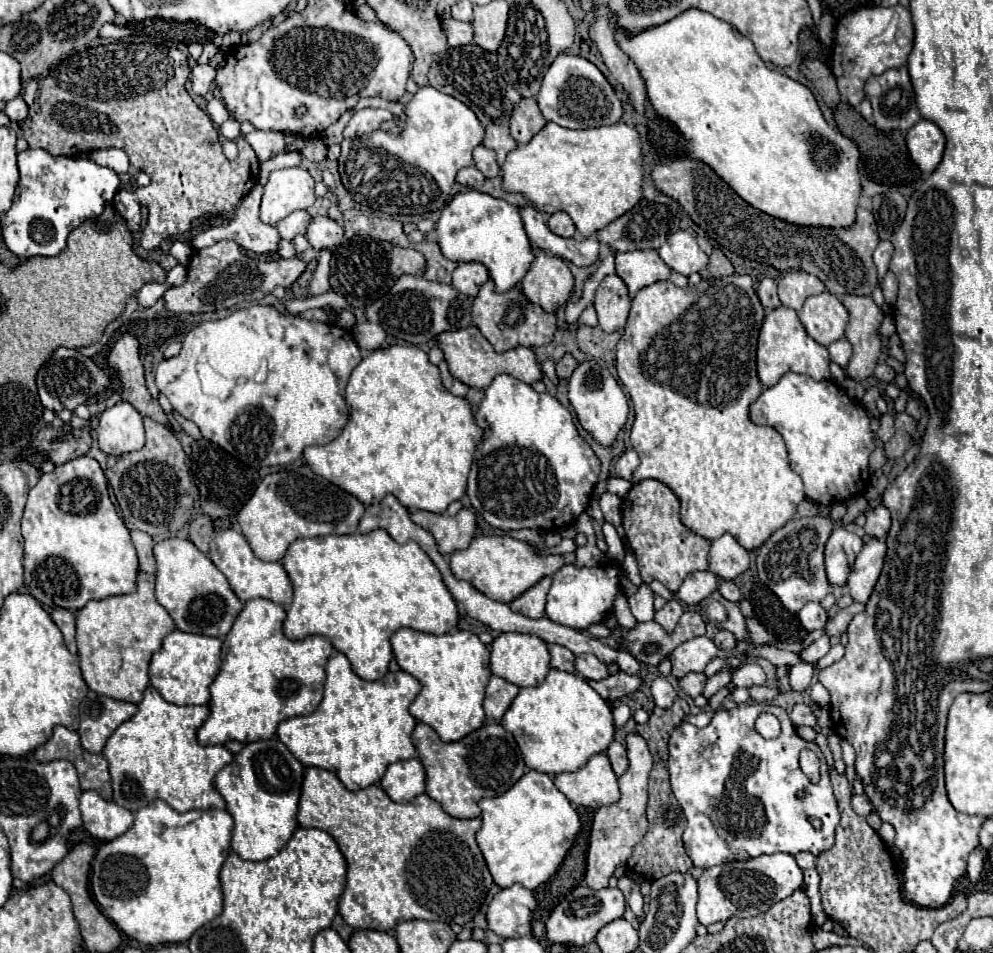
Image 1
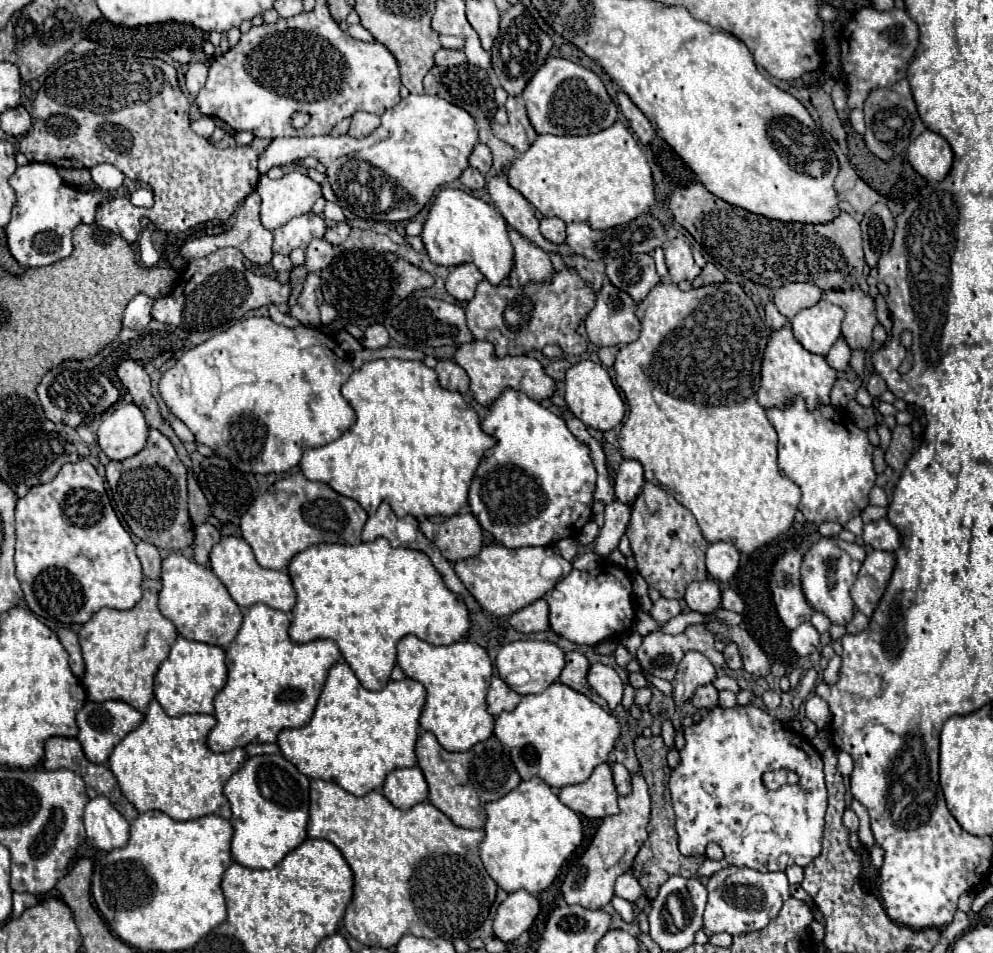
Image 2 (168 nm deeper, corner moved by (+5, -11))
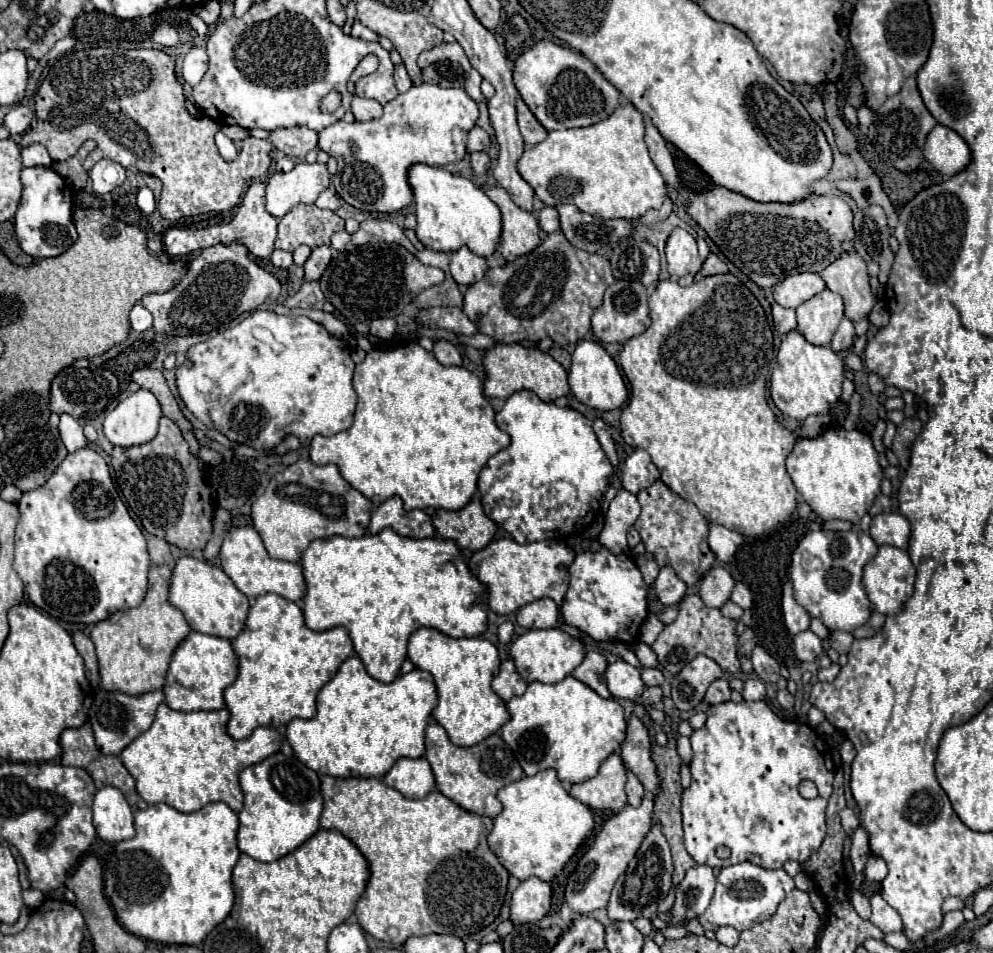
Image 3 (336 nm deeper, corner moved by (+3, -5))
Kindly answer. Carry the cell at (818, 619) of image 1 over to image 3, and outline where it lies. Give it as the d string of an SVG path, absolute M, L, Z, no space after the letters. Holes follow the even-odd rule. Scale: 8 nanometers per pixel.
M810 629L800 631L798 635L794 635L794 653L800 661L814 661L818 659L824 649L822 649L822 641L818 635L814 635Z

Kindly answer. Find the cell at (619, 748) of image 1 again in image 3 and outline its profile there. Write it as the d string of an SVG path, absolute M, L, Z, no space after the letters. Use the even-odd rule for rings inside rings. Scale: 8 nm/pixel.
M626 769L626 795L628 795L628 803L630 805L640 805L642 797L644 797L644 785L638 781L638 777Z

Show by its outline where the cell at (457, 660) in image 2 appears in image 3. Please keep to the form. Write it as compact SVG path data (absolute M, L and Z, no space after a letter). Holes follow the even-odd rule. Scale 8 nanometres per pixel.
M420 627L410 635L408 659L416 669L428 671L434 677L438 691L438 705L432 717L446 729L450 741L456 747L472 747L482 739L494 735L508 719L506 705L490 689L494 673L498 673L500 657L498 649L482 637L452 639L440 631Z

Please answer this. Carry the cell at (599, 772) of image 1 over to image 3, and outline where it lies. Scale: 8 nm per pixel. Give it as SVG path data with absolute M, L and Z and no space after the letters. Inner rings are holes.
M612 753L600 765L596 777L570 785L568 793L590 809L602 809L602 811L608 809L618 813L626 805L624 783L626 783L626 767L622 759L616 753Z

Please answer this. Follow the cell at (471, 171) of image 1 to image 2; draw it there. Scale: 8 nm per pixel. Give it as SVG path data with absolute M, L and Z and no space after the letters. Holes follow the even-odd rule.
M468 167L462 171L460 175L460 181L468 187L468 189L482 189L484 187L484 175L480 171L476 171L474 167Z

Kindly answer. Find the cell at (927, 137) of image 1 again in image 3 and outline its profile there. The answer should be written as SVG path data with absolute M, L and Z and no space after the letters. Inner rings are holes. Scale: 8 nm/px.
M936 125L924 143L924 159L942 175L956 175L970 163L970 149L966 141L952 129Z

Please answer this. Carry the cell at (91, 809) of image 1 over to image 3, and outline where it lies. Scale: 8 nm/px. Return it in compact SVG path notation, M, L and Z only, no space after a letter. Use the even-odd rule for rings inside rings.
M102 787L94 797L94 827L100 839L108 843L118 843L134 837L132 809L124 795L114 787Z

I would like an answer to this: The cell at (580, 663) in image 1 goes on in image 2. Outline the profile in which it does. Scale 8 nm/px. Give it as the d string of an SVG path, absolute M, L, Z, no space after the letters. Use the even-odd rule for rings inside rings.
M602 663L590 665L588 683L594 687L594 691L602 699L606 699L606 703L610 705L610 709L614 709L616 705L620 705L624 683L622 683L622 679L618 677L618 673L612 667L602 665Z

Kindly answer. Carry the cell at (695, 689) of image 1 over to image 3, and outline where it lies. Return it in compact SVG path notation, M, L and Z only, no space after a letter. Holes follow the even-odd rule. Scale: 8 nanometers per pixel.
M716 679L716 681L708 687L708 691L706 691L706 695L704 695L704 703L708 703L708 705L724 703L724 701L728 701L728 699L730 699L730 687L728 687L728 681L726 681L726 679Z

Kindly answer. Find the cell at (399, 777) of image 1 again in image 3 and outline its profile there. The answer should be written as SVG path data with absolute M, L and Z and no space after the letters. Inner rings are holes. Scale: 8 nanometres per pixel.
M424 757L398 759L384 775L384 783L402 793L406 799L422 799L432 791L432 787L436 787L432 769Z

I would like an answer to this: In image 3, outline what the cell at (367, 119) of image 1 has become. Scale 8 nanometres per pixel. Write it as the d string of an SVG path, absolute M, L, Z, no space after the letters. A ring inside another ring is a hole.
M354 97L352 99L352 113L358 121L372 121L382 115L382 105L374 99L362 99Z

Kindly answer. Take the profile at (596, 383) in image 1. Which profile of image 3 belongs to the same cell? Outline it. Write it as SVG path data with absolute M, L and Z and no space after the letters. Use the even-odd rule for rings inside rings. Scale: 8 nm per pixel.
M580 341L578 343L576 351L572 353L572 365L570 365L570 371L568 371L568 383L570 383L570 391L574 393L574 397L580 403L584 403L586 407L598 409L598 411L620 409L628 399L626 385L622 381L622 375L620 375L618 367L616 367L614 359L596 341Z

